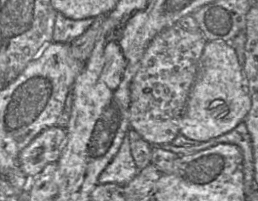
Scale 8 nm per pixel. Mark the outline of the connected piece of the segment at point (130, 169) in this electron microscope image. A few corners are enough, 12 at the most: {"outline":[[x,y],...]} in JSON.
{"outline":[[128,134],[99,184],[128,184],[139,172]]}

